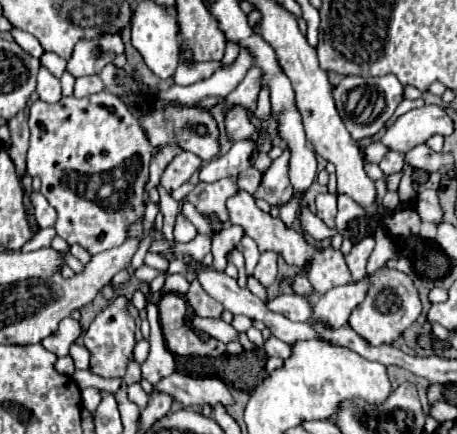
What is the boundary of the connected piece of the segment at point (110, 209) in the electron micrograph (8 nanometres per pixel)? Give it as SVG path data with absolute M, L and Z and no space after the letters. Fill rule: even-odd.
M108 89L90 97L76 99L62 97L58 103L48 105L34 101L30 113L30 147L28 147L28 173L42 179L42 195L58 211L56 233L68 241L68 245L82 245L90 253L100 253L122 245L126 239L126 227L144 217L144 185L148 181L148 163L152 157L150 141L140 127L140 121L132 115L120 97L114 97Z

